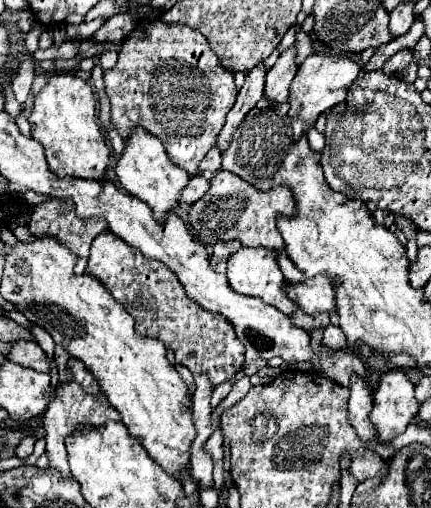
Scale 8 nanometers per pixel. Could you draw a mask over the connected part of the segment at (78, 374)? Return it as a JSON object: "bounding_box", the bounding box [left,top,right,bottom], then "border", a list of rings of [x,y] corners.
{"bounding_box":[43,359,121,477],"border":[[[71,359],[69,369],[73,373],[73,379],[69,383],[61,383],[57,389],[57,399],[49,403],[43,419],[45,427],[45,439],[47,439],[47,455],[49,455],[49,465],[59,471],[63,477],[69,475],[69,465],[67,465],[67,453],[65,453],[65,439],[73,435],[75,431],[83,427],[101,427],[107,421],[121,421],[121,415],[109,407],[109,401],[105,399],[105,393],[101,393],[99,383],[93,379],[93,373],[79,361]]]}

